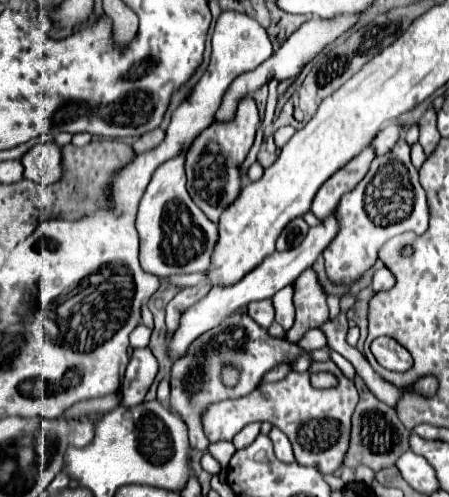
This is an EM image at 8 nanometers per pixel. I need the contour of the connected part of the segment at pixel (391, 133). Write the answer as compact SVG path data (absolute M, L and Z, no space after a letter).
M390 123L390 125L386 125L386 129L382 129L382 131L376 135L376 141L372 141L372 145L374 145L374 149L376 149L376 155L390 153L390 149L398 143L402 131L404 131L404 127L402 127L400 123Z

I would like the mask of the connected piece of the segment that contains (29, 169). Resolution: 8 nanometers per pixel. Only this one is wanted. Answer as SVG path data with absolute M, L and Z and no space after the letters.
M38 143L22 155L22 165L24 177L40 185L50 185L62 175L60 147L54 143Z

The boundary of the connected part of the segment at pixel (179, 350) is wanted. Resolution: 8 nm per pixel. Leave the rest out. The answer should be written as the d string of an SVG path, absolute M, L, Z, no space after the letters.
M330 215L328 219L322 221L322 225L318 227L310 227L310 233L306 235L306 239L300 243L300 247L294 247L290 251L284 253L272 253L270 257L266 257L266 261L262 261L262 265L258 265L258 269L252 269L250 273L246 273L246 277L242 277L242 281L234 283L234 285L216 285L210 289L210 293L198 301L194 307L190 307L182 319L180 319L180 327L176 329L176 333L172 335L172 339L168 341L168 351L178 355L184 355L188 345L200 337L202 333L214 329L224 317L228 317L234 309L240 309L242 305L248 305L252 301L260 301L260 299L268 299L272 297L276 291L280 291L282 287L294 283L308 267L312 267L312 263L316 261L316 257L328 247L328 243L334 239L338 231L338 223L334 219L334 215Z

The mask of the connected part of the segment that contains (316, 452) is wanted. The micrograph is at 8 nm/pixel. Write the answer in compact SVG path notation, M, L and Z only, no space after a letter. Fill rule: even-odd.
M332 361L314 363L310 371L288 373L282 381L264 383L246 397L210 405L202 417L204 433L210 439L210 443L232 441L234 435L242 431L244 425L254 421L268 421L286 433L286 437L294 447L296 461L300 465L316 467L324 475L334 475L334 471L338 471L344 465L350 447L350 421L358 405L358 391L354 387L354 381L346 379ZM310 371L334 373L338 385L332 389L314 389L310 385Z

